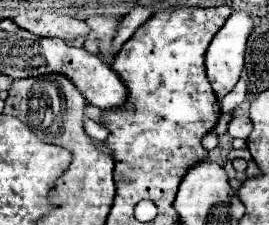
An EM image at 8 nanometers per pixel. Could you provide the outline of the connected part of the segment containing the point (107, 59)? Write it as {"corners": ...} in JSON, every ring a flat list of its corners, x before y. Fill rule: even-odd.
{"corners":[[88,16,86,24,90,26,90,34,86,36,84,50,88,50,94,56,100,56,100,60,110,66,114,62,112,40,122,20,124,16]]}

